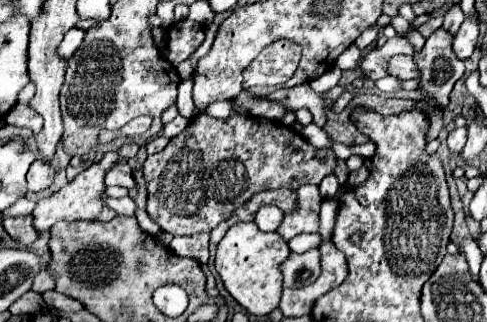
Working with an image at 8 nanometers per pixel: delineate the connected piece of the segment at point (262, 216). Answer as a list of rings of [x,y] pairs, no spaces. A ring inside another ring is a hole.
[[[265,205],[257,211],[255,223],[261,231],[275,231],[275,227],[281,223],[281,217],[283,217],[281,209],[277,209],[273,205]]]

